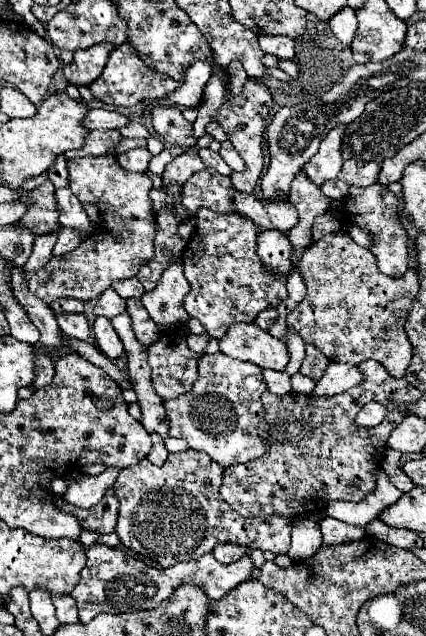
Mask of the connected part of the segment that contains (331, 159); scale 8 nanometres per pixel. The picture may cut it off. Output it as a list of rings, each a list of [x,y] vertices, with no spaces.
[[[337,124],[327,138],[321,142],[319,152],[303,166],[303,172],[311,178],[311,182],[315,182],[317,186],[321,186],[325,180],[337,178],[341,166],[343,166],[343,134],[345,134],[347,124]]]

